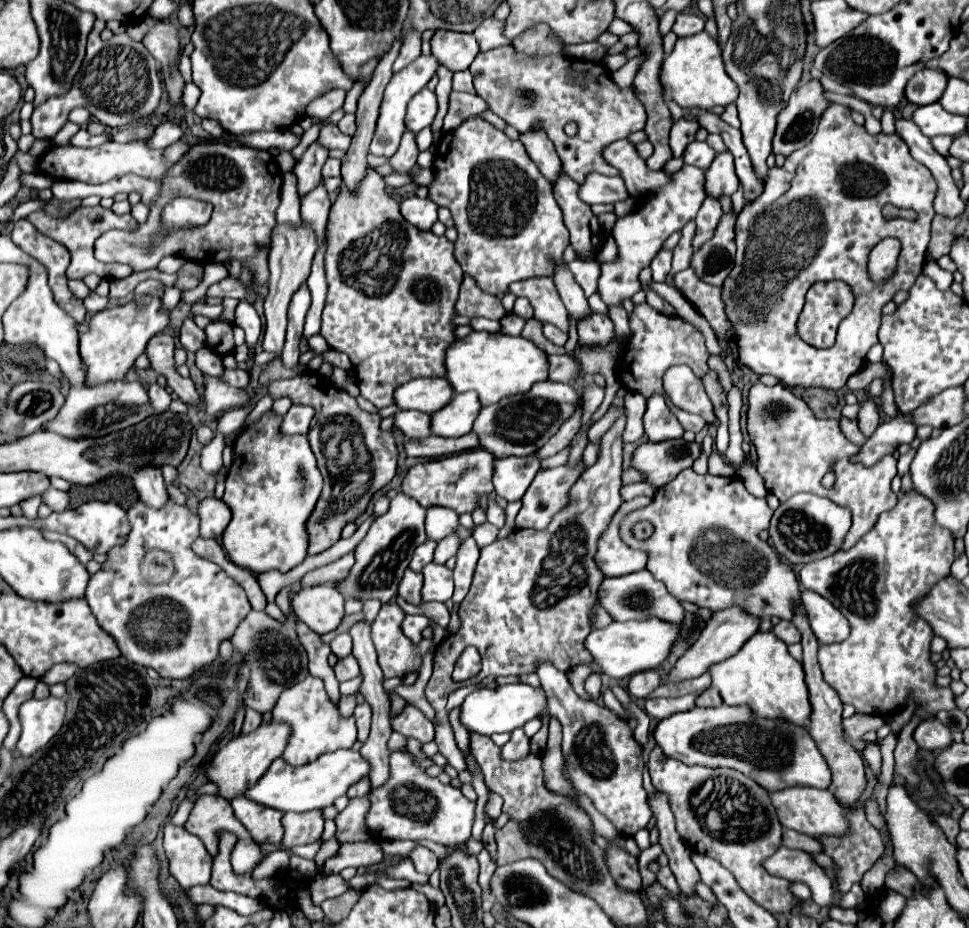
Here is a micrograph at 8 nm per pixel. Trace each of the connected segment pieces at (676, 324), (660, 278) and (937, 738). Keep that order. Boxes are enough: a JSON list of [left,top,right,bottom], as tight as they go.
[[618,302,708,398],[650,250,672,282],[914,718,952,750]]

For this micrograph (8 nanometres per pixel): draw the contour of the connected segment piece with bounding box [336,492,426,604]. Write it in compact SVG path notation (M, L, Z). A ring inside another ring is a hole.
M398 492L398 496L392 498L390 502L390 510L370 526L366 538L356 546L354 550L356 562L348 578L336 584L340 594L344 594L346 598L356 598L360 602L366 600L380 600L382 604L390 602L396 596L398 584L402 580L402 572L408 568L414 548L418 548L418 544L426 540L424 516L426 510L422 506L414 504L414 500Z

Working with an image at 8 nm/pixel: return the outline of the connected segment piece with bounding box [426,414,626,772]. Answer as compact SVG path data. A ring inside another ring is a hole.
M620 414L618 420L612 424L612 428L602 436L596 464L592 468L588 468L586 472L582 472L582 476L570 488L568 506L564 506L560 512L556 512L544 530L532 530L532 528L514 530L510 536L496 540L494 544L482 548L470 592L458 610L460 628L456 634L448 634L436 646L434 674L426 686L426 698L438 716L436 744L440 748L440 754L458 772L466 770L466 762L464 762L464 754L457 747L454 732L448 720L446 698L450 692L454 692L456 688L466 686L466 684L478 684L490 674L492 676L508 676L508 674L520 676L520 674L536 672L538 660L550 660L562 672L566 672L578 664L592 662L590 652L586 652L586 648L584 648L584 640L590 634L590 610L596 602L598 584L604 578L602 572L598 570L598 566L594 564L594 552L596 552L598 536L606 530L610 516L622 504L620 486L622 486L622 432L624 432L624 426L626 426L626 414ZM466 646L478 648L478 652L482 656L482 670L472 680L454 682L452 668L454 668L456 658L462 654L462 650Z

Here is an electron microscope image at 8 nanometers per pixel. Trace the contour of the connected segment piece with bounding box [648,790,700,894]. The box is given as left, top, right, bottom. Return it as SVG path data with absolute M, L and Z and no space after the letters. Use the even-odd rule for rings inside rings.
M664 792L648 794L648 804L652 814L658 820L658 832L660 832L660 846L664 854L670 860L670 870L676 876L676 882L684 894L692 894L698 880L698 870L694 862L690 860L690 846L680 838L676 832L676 820L668 804L668 796Z

